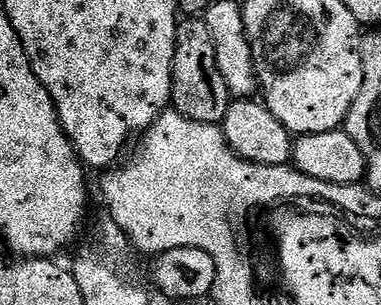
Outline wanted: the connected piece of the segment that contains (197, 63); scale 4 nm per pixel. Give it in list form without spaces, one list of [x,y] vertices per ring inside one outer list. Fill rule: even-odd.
[[[186,17],[179,22],[170,97],[173,110],[192,121],[221,124],[222,118],[228,113],[232,96],[216,65],[216,49],[212,45],[212,33],[208,33],[205,18]]]

